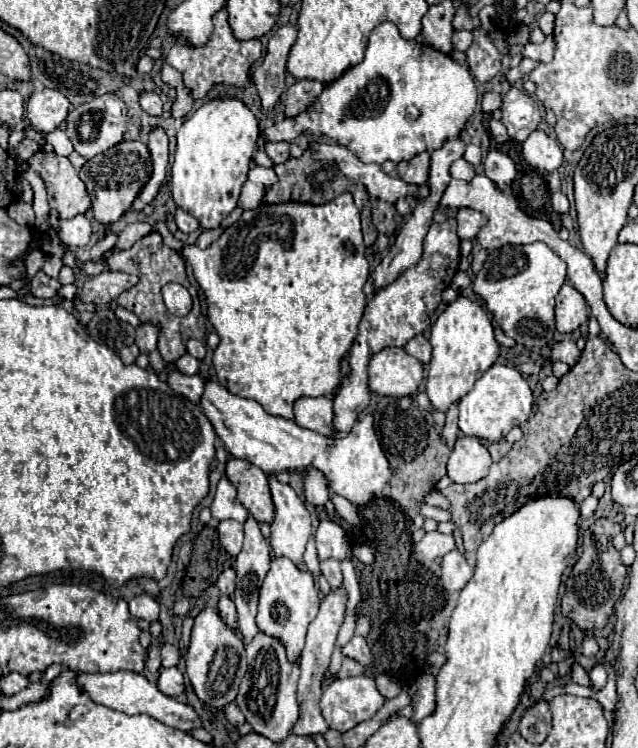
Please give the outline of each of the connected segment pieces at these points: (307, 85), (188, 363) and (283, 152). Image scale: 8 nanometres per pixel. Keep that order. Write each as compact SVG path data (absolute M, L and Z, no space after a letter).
M299 80L287 90L285 100L285 116L295 118L303 114L315 100L319 98L319 92L323 92L323 84L315 80Z
M183 354L177 362L175 362L175 368L181 370L183 374L197 374L199 372L199 362L191 356L191 354Z
M269 142L265 144L265 154L273 160L273 164L283 164L289 160L289 142Z

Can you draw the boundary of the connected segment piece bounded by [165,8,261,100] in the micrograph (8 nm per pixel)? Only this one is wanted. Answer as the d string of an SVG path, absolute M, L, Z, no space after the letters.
M221 8L213 20L211 40L207 40L207 44L203 48L191 48L191 44L177 38L173 42L173 46L169 48L165 62L169 62L175 70L179 70L183 74L183 82L191 90L193 98L201 100L217 84L219 86L233 86L233 88L241 88L241 90L247 88L247 84L251 80L249 70L257 58L261 58L261 42L259 40L247 40L247 42L237 40L227 24L227 10Z

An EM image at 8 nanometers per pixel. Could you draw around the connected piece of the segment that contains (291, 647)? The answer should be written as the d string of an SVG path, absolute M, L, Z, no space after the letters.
M273 558L271 570L261 586L259 594L259 610L257 610L257 628L263 634L275 636L287 650L287 658L291 662L301 660L301 650L305 644L307 626L319 612L319 592L315 590L313 576L305 570L299 570L289 558Z

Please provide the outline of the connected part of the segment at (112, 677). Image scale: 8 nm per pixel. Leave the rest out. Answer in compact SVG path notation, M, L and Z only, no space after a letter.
M75 672L75 680L83 692L95 700L95 704L103 704L107 708L115 708L119 712L125 712L129 716L135 714L147 714L167 726L173 726L177 730L189 732L199 726L199 718L195 710L183 702L177 702L165 694L159 692L157 686L153 686L143 674L137 672L113 672L113 674L85 674L85 672Z

